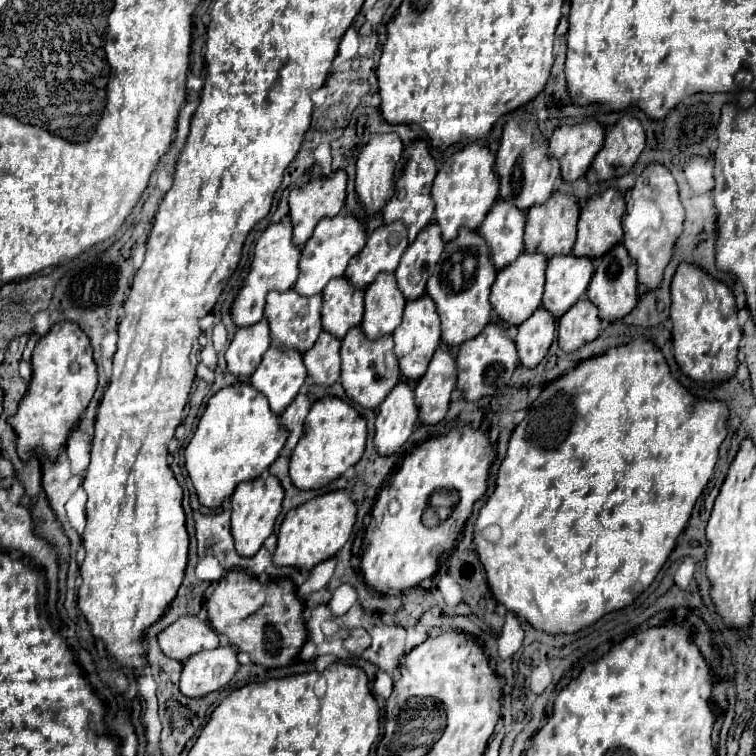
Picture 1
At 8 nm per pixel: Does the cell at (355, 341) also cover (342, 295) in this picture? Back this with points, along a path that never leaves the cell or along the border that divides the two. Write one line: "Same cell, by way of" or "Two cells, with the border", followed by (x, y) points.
Two cells, with the border (341, 341), (349, 334), (349, 331), (351, 329), (360, 327)

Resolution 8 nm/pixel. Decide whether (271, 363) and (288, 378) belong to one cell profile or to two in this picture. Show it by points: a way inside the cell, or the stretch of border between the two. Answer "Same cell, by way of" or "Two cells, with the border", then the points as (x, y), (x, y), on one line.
Same cell, by way of (279, 373)

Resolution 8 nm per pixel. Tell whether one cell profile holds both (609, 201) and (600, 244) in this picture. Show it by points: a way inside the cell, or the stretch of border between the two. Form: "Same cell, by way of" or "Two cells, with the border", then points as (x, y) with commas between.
Same cell, by way of (601, 221)

